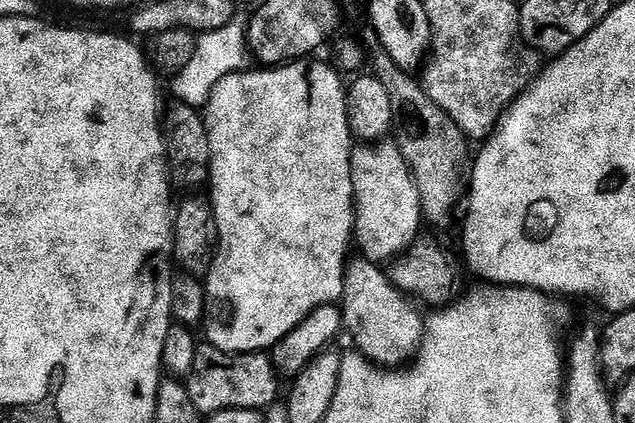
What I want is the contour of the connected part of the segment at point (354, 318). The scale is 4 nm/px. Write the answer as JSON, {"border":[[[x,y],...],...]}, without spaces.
{"border":[[[366,261],[359,262],[349,262],[344,272],[344,327],[352,334],[357,349],[366,358],[385,363],[388,367],[404,362],[407,364],[424,338],[425,320],[422,315],[420,319],[419,313],[411,307],[412,303],[392,286],[389,276],[379,266]]]}

